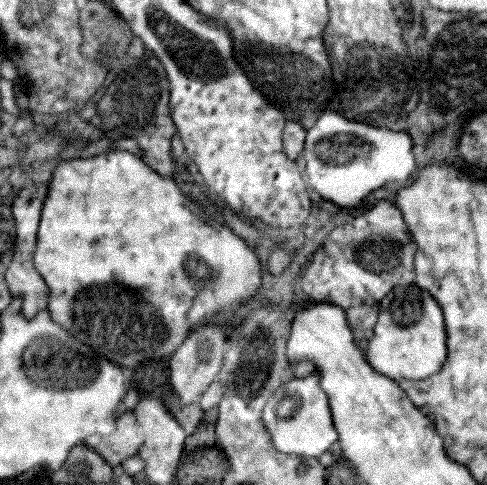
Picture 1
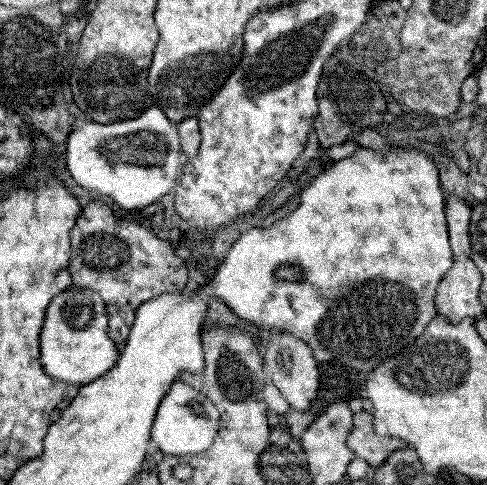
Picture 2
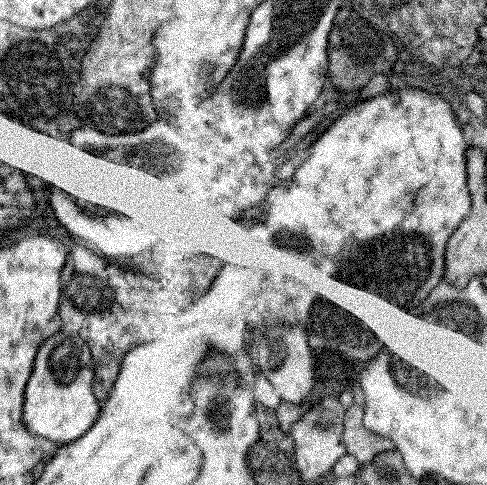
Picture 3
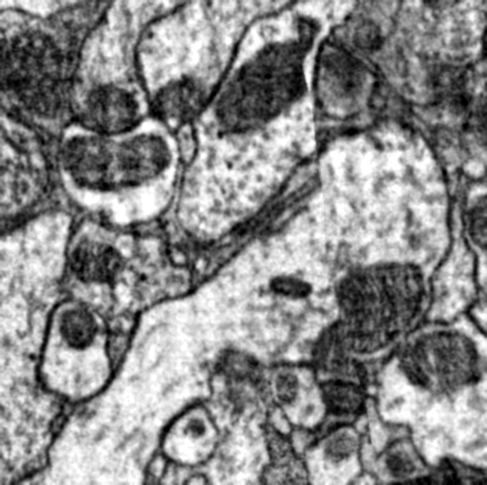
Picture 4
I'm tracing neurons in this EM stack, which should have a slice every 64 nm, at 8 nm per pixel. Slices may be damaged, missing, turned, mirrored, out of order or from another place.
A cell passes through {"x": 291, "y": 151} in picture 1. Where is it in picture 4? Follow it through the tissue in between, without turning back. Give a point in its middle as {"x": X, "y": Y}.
{"x": 186, "y": 135}

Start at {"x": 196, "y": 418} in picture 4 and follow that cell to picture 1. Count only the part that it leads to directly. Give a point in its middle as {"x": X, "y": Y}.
{"x": 314, "y": 434}

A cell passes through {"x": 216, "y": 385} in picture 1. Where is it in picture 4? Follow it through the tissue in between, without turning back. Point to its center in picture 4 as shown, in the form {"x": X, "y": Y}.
{"x": 279, "y": 421}

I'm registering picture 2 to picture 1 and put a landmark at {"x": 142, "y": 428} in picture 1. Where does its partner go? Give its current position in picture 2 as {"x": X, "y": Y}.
{"x": 344, "y": 428}

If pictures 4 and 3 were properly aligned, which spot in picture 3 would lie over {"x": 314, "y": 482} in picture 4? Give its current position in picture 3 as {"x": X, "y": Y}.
{"x": 300, "y": 461}

